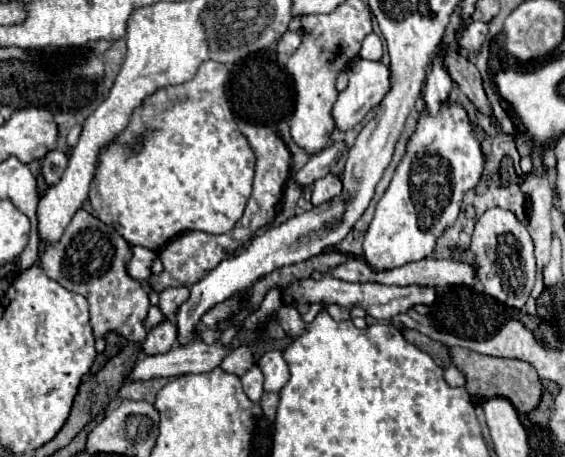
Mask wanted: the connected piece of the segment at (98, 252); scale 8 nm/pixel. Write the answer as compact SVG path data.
M80 208L62 238L56 244L48 244L42 250L42 268L44 272L62 284L64 288L82 294L90 304L90 324L94 336L106 336L106 332L116 330L126 336L130 342L146 338L144 318L150 308L148 292L144 286L126 274L126 264L130 258L130 244L116 232L112 226L106 226L84 208Z

